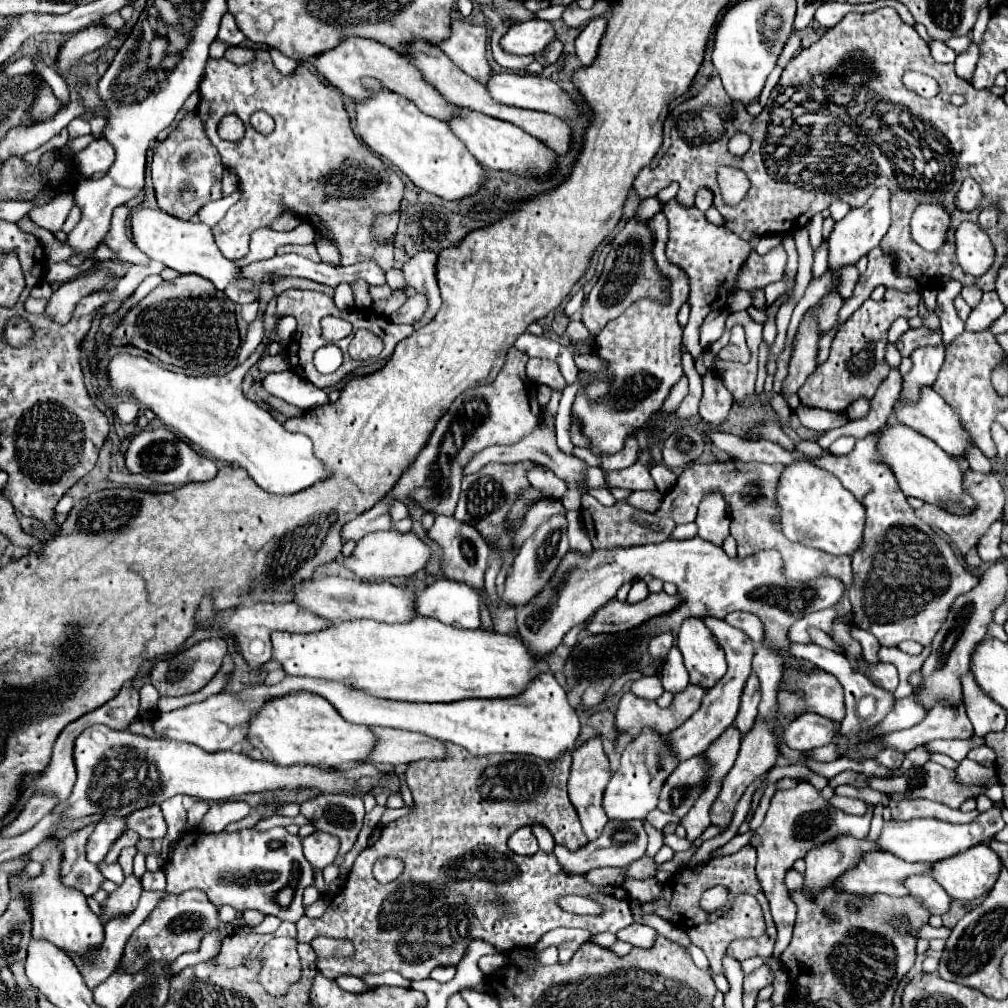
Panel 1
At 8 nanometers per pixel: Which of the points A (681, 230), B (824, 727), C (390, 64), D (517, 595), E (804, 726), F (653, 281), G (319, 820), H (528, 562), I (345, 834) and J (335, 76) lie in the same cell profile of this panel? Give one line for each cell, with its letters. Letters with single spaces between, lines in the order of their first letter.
A
B E
C J
D H
F
G I

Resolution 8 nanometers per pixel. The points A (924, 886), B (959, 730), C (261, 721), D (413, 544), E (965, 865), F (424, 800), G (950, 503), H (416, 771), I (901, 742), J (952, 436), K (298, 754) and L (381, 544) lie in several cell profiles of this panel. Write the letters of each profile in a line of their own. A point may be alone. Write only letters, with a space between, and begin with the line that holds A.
A
B I
C K
D L
E
F H
G
J

